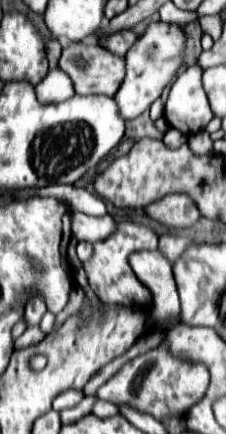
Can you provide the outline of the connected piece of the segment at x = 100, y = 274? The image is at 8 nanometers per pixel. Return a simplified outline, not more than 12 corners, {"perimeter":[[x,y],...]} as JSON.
{"perimeter":[[120,222],[82,262],[106,304],[146,308],[152,296],[128,266],[128,254],[156,250],[158,236]]}

